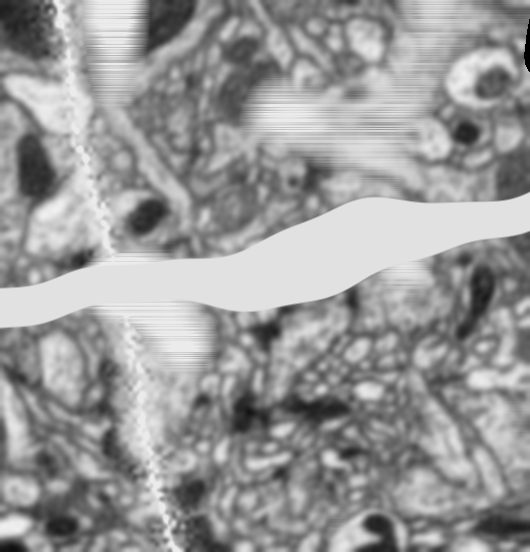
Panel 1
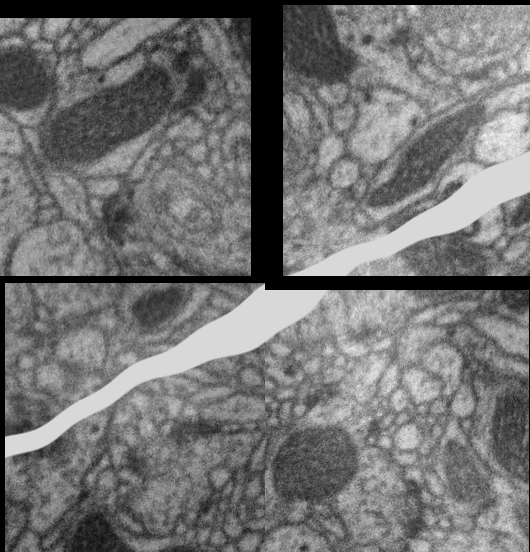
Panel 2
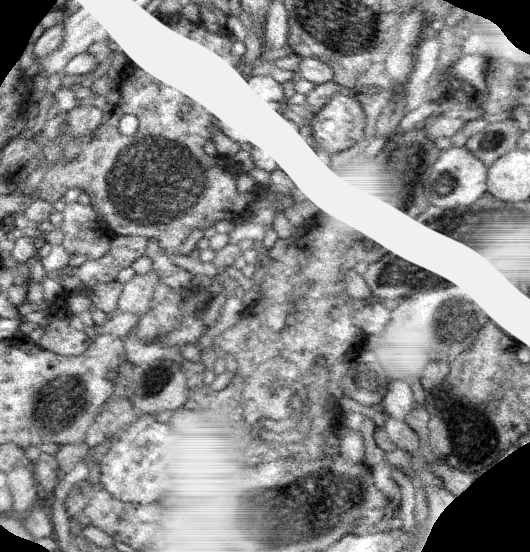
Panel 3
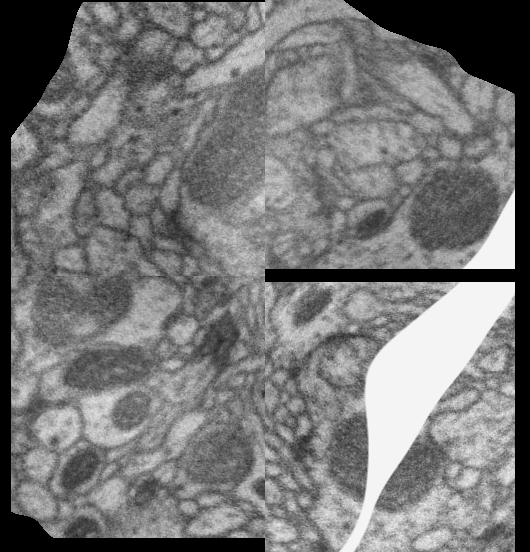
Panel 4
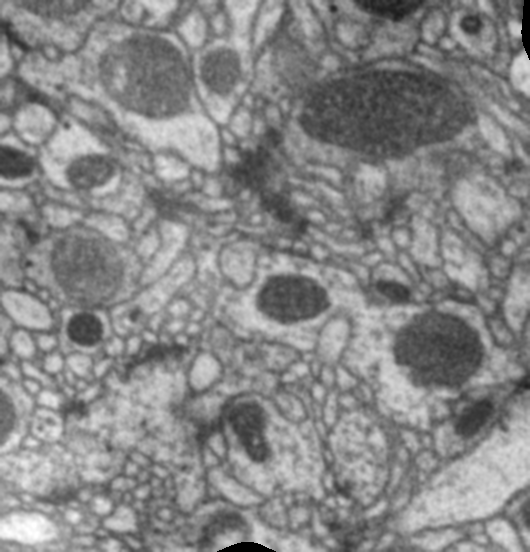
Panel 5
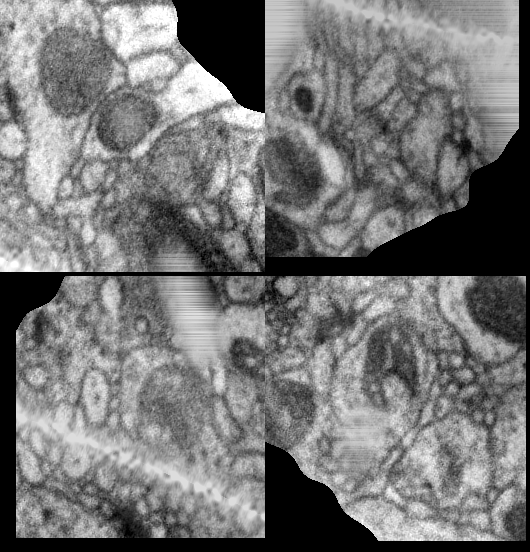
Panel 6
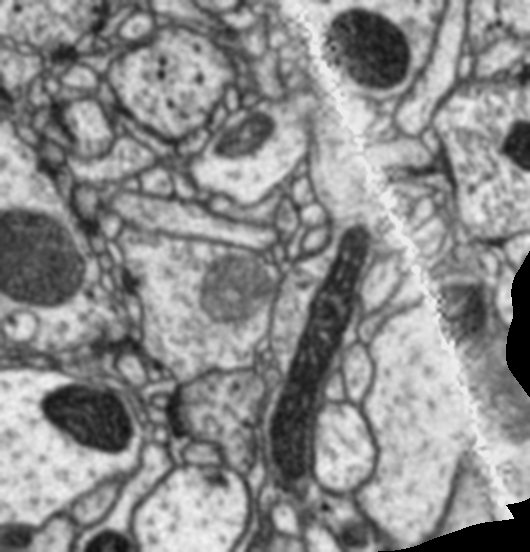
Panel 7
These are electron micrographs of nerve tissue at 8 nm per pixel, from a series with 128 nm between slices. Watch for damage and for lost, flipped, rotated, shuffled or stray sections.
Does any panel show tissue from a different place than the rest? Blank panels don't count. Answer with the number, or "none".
7

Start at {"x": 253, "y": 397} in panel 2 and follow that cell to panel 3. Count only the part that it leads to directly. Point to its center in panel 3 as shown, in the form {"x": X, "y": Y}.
{"x": 136, "y": 296}

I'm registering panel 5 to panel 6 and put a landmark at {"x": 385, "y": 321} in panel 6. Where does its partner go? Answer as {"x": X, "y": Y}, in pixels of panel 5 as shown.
{"x": 220, "y": 399}

